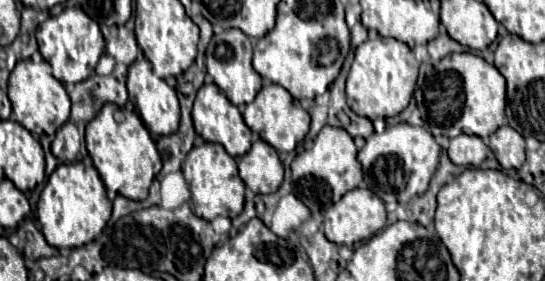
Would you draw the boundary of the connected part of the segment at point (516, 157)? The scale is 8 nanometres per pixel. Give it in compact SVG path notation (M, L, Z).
M500 126L488 140L488 146L490 150L494 152L496 160L500 162L502 168L510 170L520 170L520 166L524 164L526 160L526 142L524 138L510 126Z

